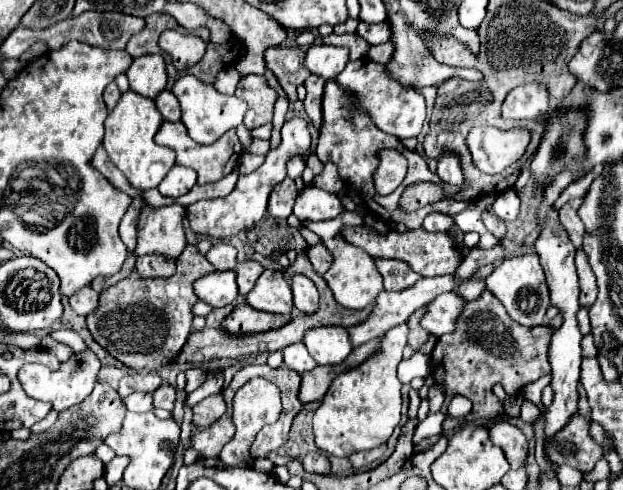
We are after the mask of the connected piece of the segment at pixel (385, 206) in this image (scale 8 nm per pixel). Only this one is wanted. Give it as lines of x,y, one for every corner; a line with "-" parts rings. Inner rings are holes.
327,80
325,84
325,94
323,94
323,126
319,130
319,144
317,144
317,150
315,150
317,158
321,162
333,162
339,166
339,174
341,178
347,178
351,180
353,186
361,188
363,190
363,198
365,198
365,204
369,206
371,212
375,212
379,218
391,222
391,224
405,224
407,228
419,228
423,224
423,218
429,214
429,212
443,212
443,214
459,214
463,212
465,208
473,208
479,200
451,200
453,194
461,192
467,188
467,184
463,186
447,186
437,174
433,174
427,166
427,162
417,154
417,152
411,152
407,150
395,136
391,134
385,134
383,130
379,130
373,122
371,122
371,116
367,112
363,112
357,104
357,98
355,98
355,92
351,90
343,90
335,80
-
381,148
395,148
399,150
407,160
409,160
409,172
407,172
407,180
403,180
403,184
399,186
399,190
391,192
389,196
379,196
373,188
373,180
371,180
371,174
377,166
377,160
375,160
375,152
381,150
-
417,180
431,180
431,182
437,182
445,188
445,192
449,194
447,200
439,200
439,202
433,202
433,204
427,204
423,208
419,208
417,212
413,214
405,214
399,210
399,196
403,192
403,188
411,182
417,182

